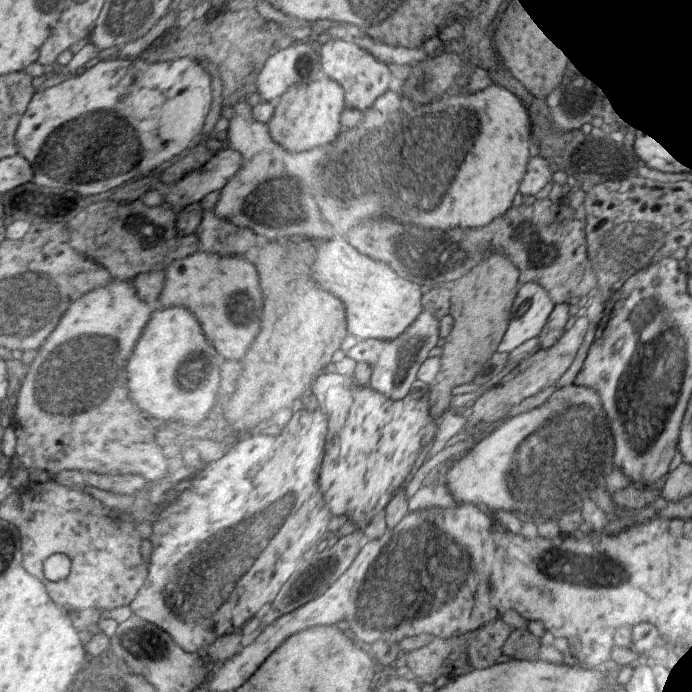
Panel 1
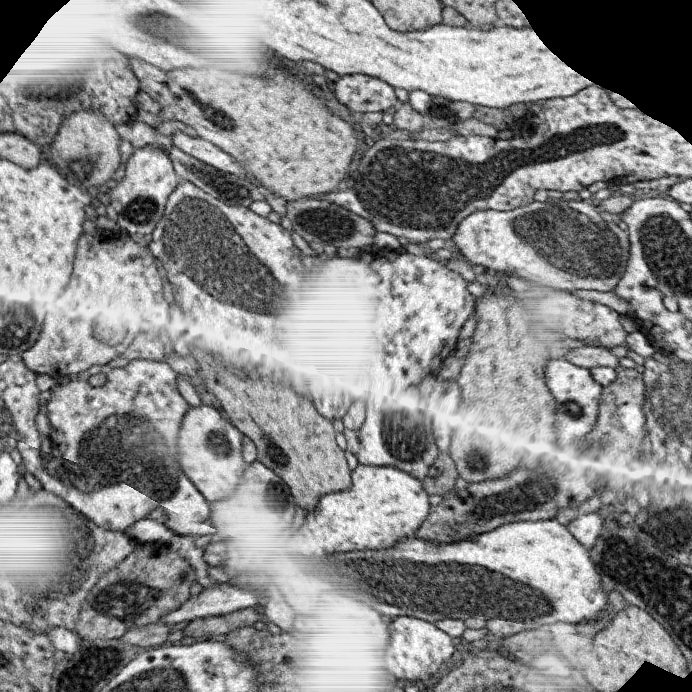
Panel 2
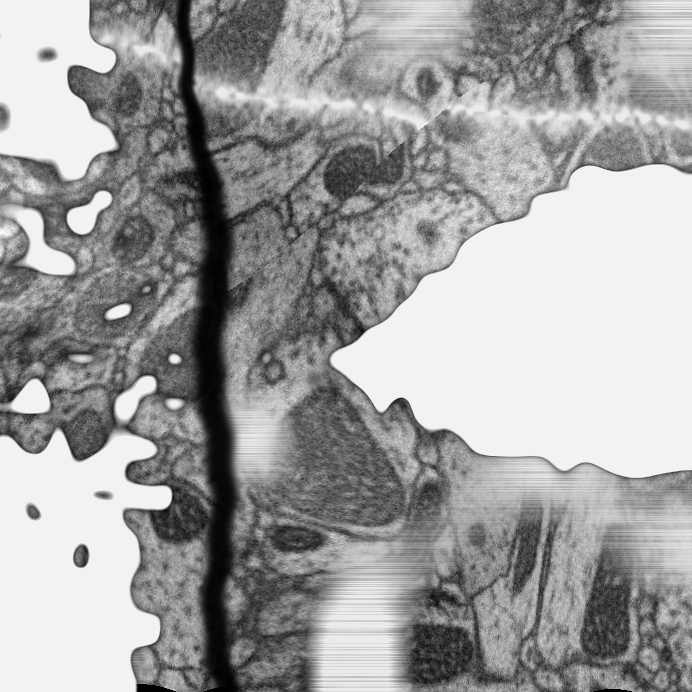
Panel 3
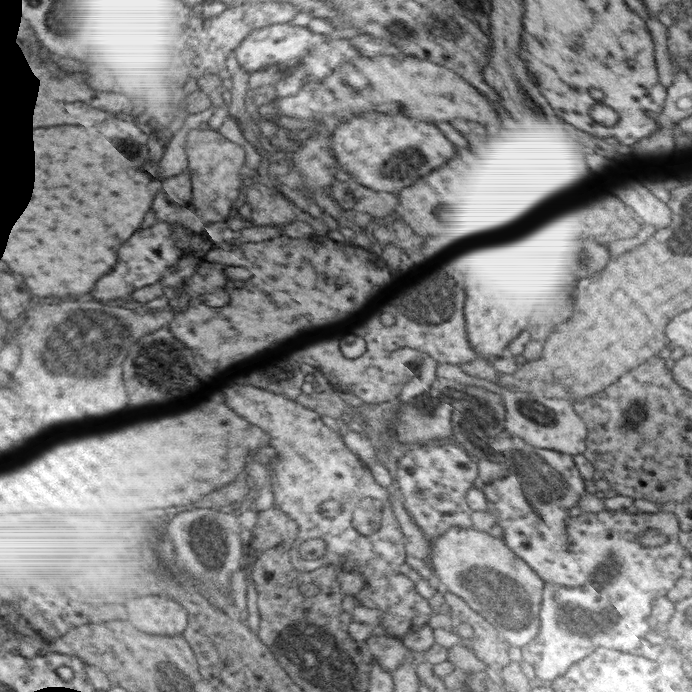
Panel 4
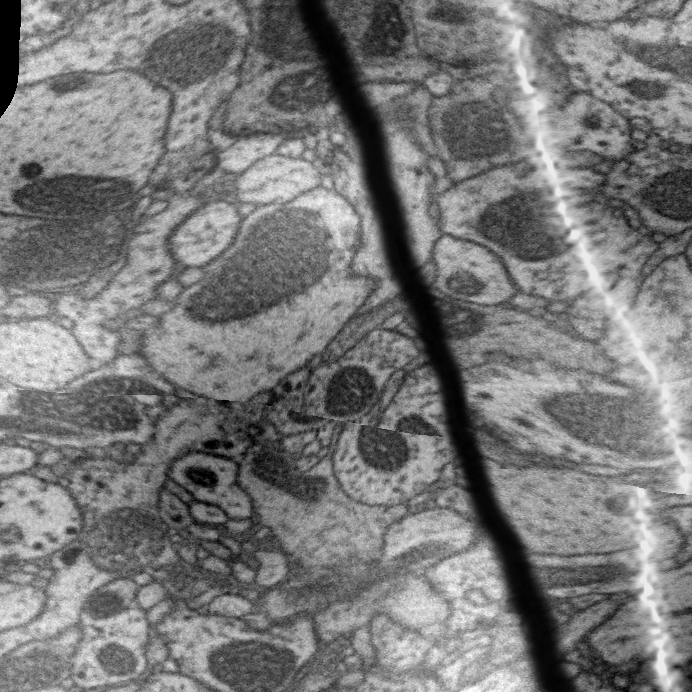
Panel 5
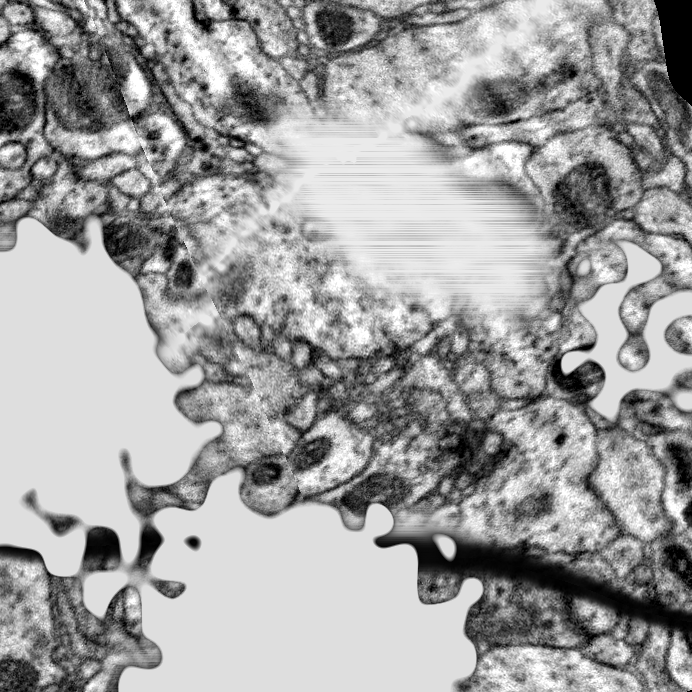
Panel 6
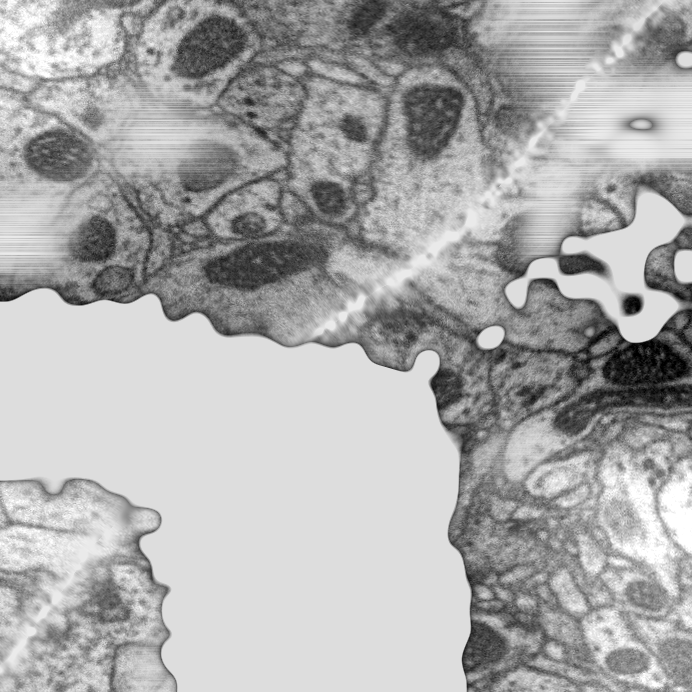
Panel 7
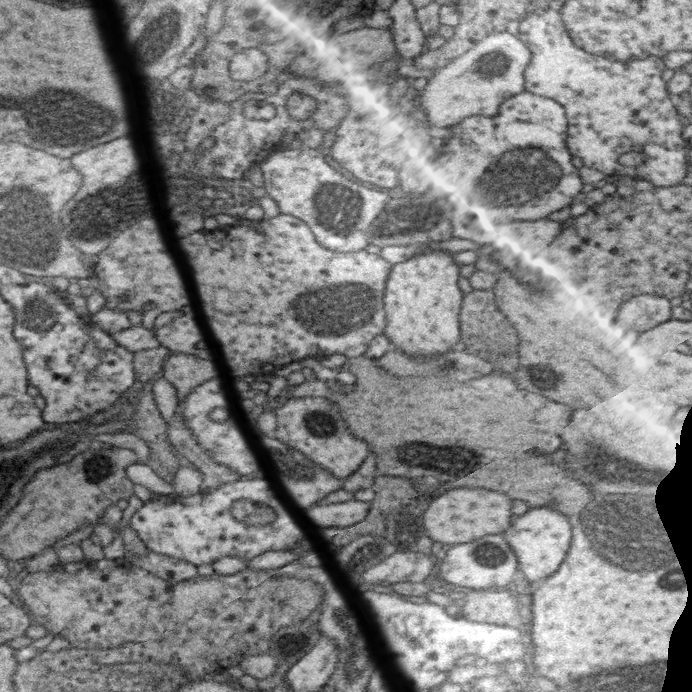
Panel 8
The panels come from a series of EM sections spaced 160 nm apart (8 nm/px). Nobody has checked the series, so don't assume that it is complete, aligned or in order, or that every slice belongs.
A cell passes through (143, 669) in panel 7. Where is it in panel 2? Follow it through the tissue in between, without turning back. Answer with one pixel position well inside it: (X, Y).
(407, 3)

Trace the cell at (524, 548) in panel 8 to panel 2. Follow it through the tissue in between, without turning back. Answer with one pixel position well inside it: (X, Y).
(419, 647)

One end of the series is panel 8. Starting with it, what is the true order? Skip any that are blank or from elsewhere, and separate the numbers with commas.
8, 4, 6, 1, 2, 3, 5, 7

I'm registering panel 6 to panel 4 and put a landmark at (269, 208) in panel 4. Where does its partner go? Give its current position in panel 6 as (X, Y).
(417, 374)

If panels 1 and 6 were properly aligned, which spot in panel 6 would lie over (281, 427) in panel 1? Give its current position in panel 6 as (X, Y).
(305, 325)

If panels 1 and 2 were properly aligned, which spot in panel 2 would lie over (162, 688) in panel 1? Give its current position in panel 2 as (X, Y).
(156, 160)

